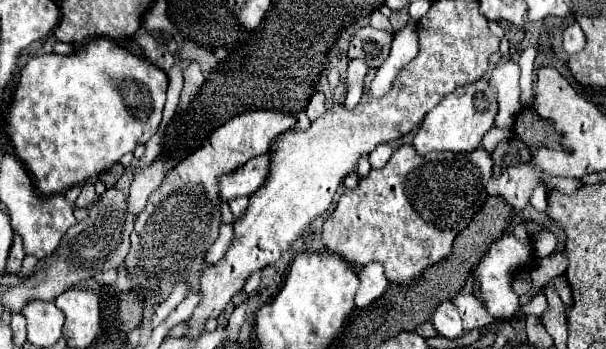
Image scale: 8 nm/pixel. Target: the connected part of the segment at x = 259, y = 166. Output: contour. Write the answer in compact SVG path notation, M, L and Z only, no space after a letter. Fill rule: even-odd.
M262 154L252 158L242 170L236 174L228 174L220 178L220 196L222 200L232 200L238 196L252 196L258 188L264 186L264 178L270 172L270 154Z

